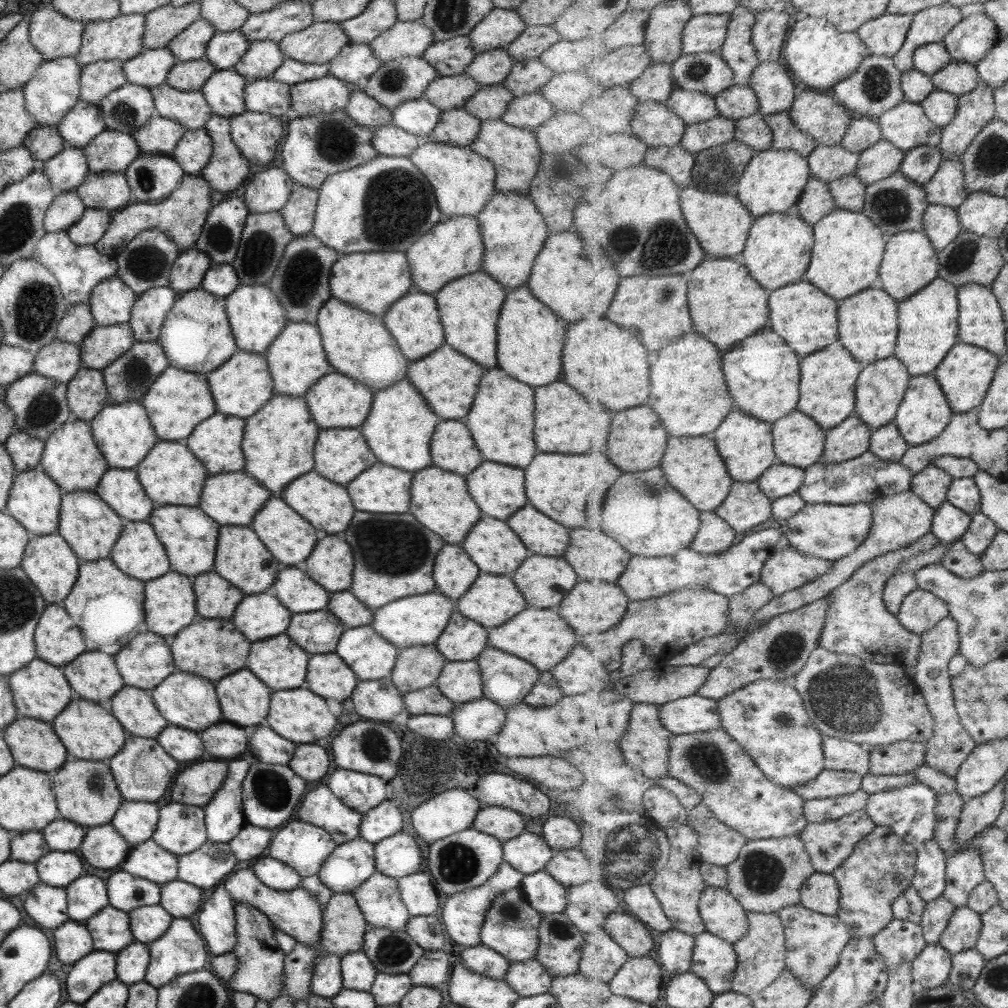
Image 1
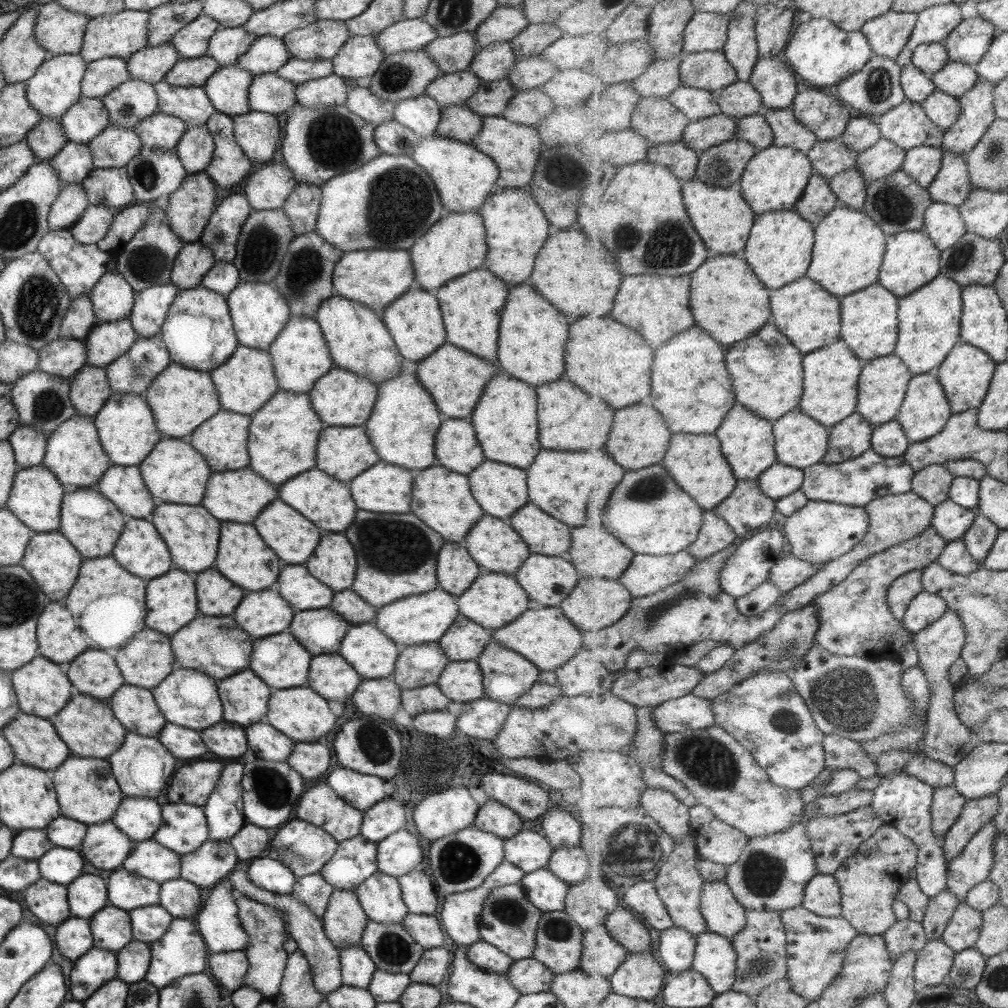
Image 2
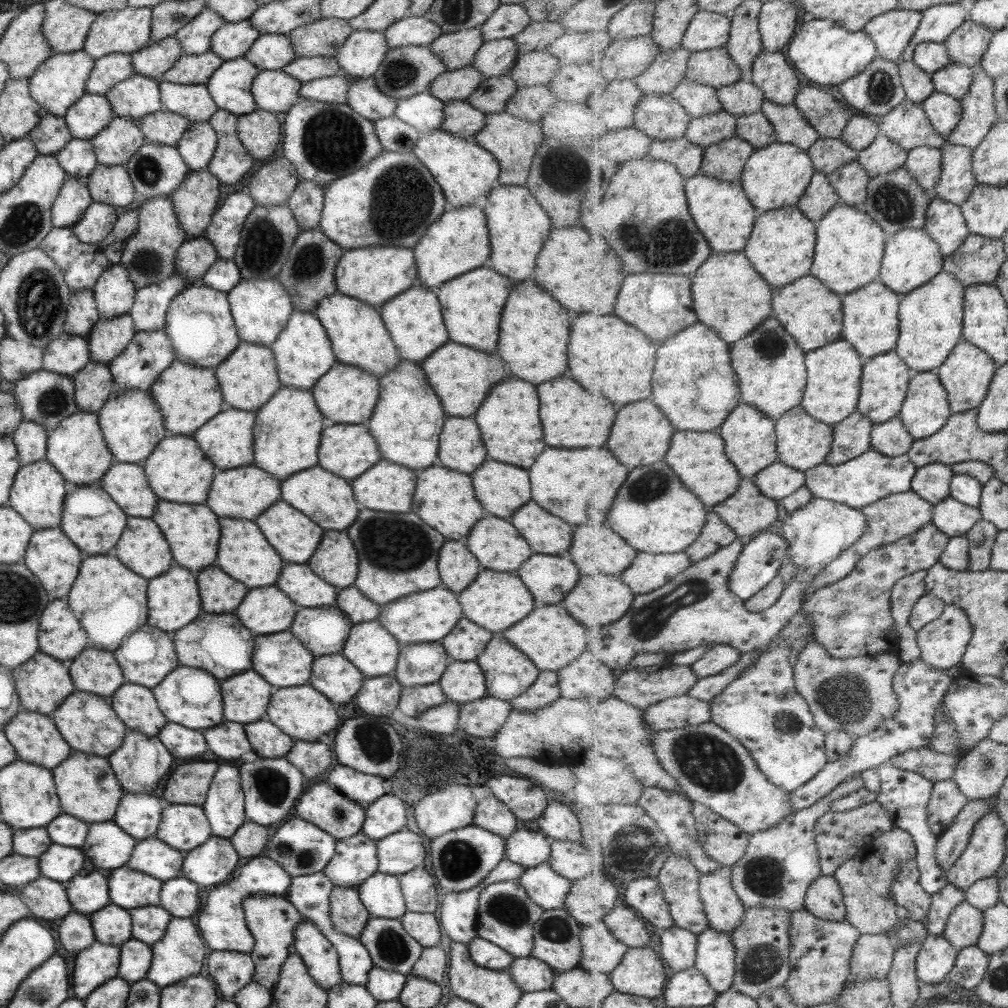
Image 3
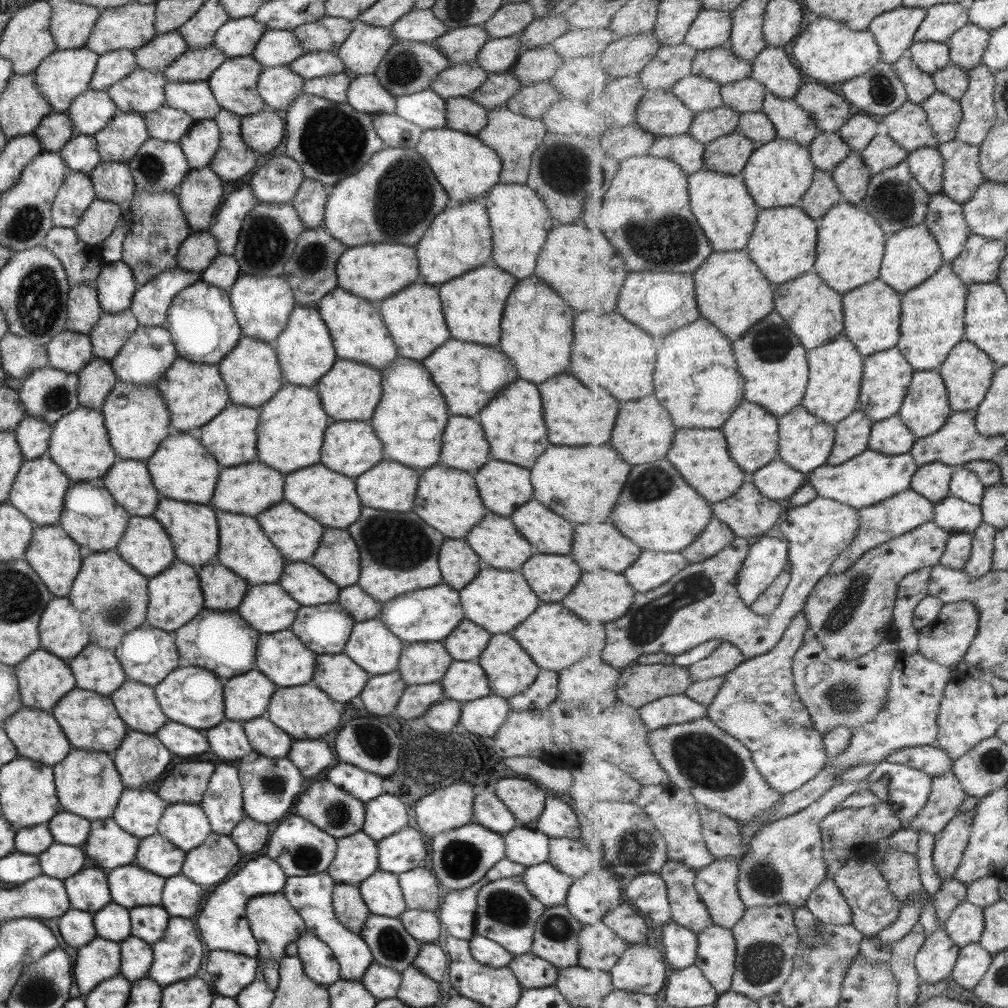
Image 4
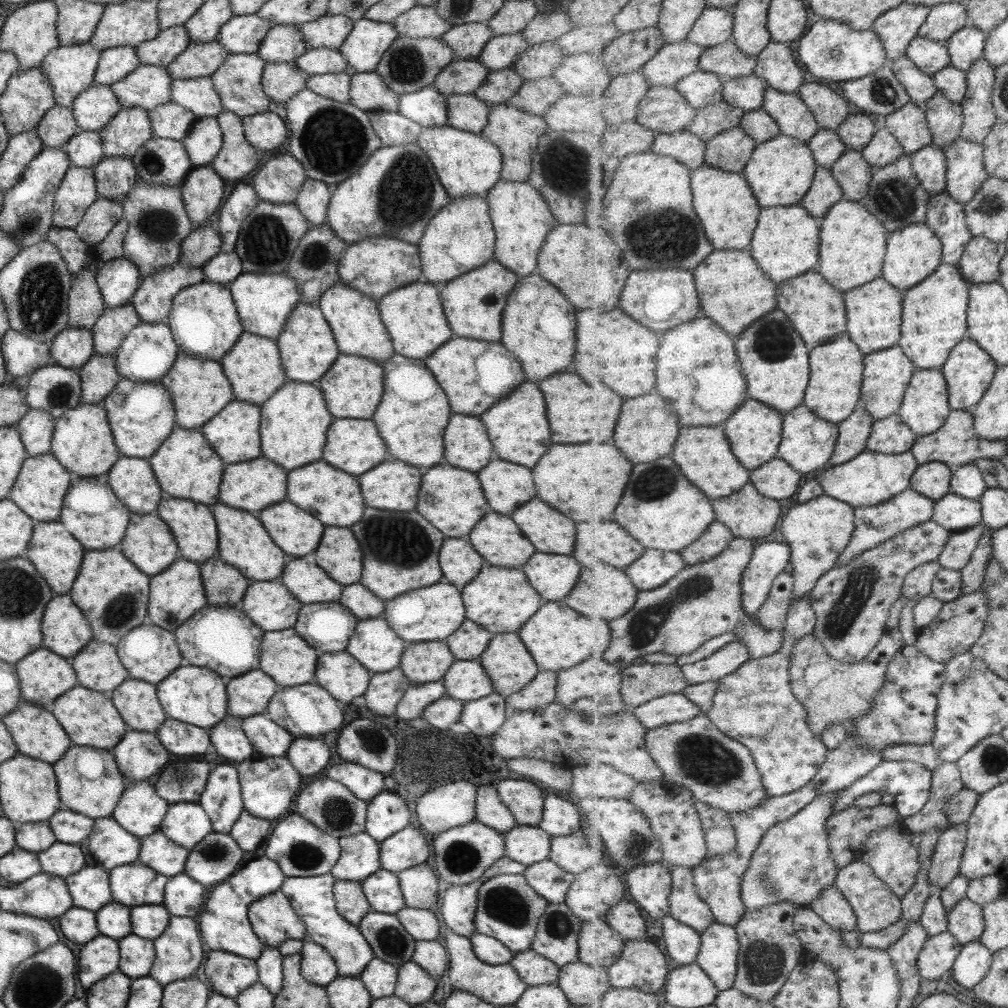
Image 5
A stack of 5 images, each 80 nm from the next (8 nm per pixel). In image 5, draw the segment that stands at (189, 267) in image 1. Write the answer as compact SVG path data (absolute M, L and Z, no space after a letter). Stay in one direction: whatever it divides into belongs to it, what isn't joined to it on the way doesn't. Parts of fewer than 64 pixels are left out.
M209 223L193 228L180 245L178 263L202 268L206 261L220 252L220 245L219 233L211 229Z

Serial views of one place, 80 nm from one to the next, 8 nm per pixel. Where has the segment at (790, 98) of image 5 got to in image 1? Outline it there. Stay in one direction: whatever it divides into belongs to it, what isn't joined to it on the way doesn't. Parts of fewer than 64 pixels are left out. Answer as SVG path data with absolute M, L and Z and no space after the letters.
M789 111L764 118L774 135L773 149L792 149L807 158L817 149L817 141L797 127Z

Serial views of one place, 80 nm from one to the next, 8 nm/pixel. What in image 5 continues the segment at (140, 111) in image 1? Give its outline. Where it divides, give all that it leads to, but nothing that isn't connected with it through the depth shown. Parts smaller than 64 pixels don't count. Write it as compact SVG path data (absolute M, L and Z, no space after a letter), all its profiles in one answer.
M140 64L110 89L122 109L138 107L149 111L169 102L171 81L163 67Z

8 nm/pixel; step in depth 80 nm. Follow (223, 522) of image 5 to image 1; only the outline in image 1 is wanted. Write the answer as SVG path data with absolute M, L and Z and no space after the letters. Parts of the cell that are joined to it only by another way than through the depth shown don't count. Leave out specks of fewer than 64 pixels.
M220 526L218 534L212 570L239 590L243 596L270 591L275 572L279 570L279 562L273 560L273 556L269 556L269 552L261 546L253 531L237 526Z

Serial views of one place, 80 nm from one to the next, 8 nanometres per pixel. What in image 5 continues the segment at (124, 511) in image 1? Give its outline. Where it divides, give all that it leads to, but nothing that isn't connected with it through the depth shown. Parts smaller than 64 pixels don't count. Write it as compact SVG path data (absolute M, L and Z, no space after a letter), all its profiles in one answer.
M120 456L109 469L106 483L131 514L154 513L164 497L147 459Z

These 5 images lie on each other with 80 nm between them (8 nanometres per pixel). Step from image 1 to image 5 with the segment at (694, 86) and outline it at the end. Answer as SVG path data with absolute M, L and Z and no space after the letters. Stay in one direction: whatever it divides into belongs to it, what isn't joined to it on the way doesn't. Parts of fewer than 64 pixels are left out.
M733 39L706 47L700 58L700 70L715 72L723 80L740 79L754 73L759 57L745 54Z

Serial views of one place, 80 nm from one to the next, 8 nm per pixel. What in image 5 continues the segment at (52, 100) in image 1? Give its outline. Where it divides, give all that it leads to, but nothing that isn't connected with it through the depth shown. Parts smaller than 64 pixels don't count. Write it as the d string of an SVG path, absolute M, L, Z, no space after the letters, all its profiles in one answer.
M91 44L62 45L50 50L41 61L40 71L47 79L52 90L53 103L59 107L69 109L75 97L93 82L100 51Z

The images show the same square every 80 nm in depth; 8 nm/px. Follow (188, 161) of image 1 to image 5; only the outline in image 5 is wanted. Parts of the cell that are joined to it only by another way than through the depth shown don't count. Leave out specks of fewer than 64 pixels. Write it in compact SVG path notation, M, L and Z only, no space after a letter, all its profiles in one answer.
M214 117L196 120L188 134L180 141L193 168L209 165L221 148L221 130Z

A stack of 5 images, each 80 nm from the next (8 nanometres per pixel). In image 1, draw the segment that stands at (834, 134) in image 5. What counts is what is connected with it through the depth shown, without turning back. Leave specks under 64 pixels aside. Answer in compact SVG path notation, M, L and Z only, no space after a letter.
M818 145L807 159L812 177L831 183L833 180L855 174L860 162L860 154L850 152L842 145L833 147Z

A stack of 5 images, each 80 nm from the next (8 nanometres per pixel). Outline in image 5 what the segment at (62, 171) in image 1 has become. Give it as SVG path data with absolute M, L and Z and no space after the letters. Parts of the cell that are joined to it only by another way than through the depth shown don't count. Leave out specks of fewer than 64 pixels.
M77 132L68 139L62 151L69 159L70 165L91 169L103 158L99 132Z

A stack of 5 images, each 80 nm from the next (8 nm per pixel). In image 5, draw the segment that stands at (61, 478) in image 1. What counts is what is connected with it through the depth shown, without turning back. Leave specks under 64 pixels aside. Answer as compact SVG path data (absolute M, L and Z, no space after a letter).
M81 402L54 419L49 453L71 474L93 477L108 473L120 454L113 442L105 409L100 404Z

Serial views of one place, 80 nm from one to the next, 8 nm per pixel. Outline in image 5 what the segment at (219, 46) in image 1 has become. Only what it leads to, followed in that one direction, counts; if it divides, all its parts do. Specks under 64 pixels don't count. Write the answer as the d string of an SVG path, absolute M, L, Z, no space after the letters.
M256 14L233 15L221 25L216 41L228 54L255 53L271 26L269 21L257 18Z

